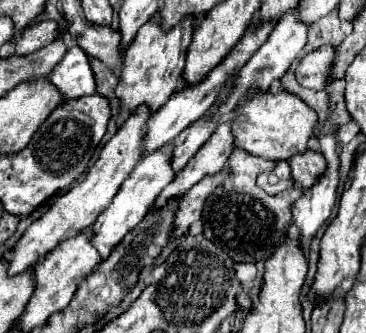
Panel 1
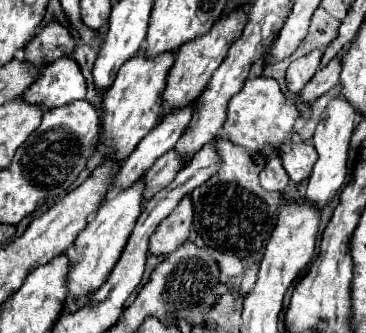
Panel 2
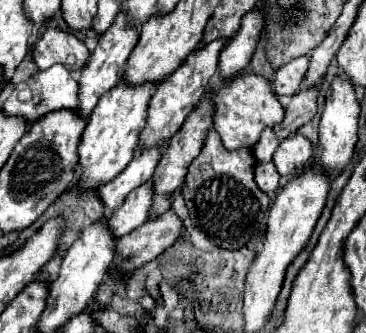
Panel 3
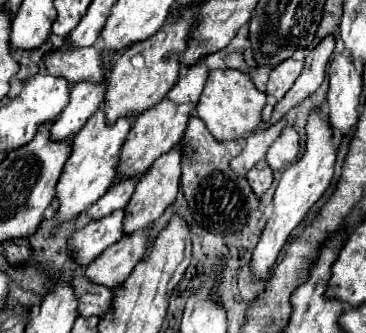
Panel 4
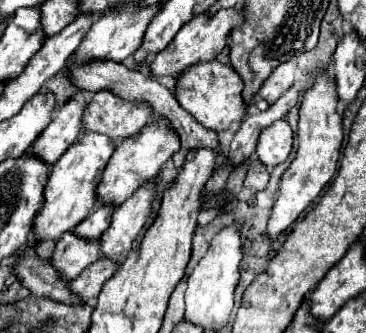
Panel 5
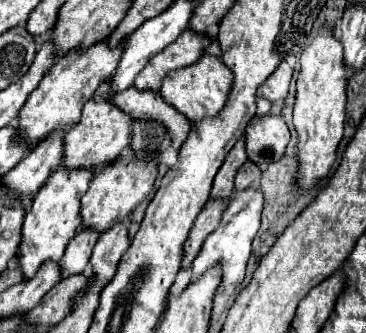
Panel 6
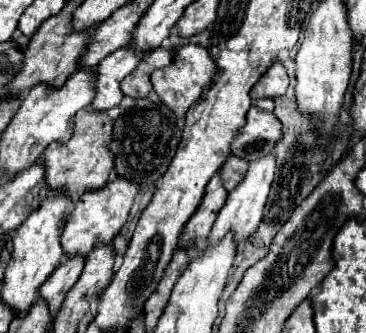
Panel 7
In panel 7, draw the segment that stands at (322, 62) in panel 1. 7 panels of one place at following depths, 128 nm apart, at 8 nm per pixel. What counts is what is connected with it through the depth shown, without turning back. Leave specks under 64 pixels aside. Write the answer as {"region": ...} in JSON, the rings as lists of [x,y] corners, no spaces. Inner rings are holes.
{"region":[[[274,62],[272,68],[268,68],[268,72],[252,88],[250,96],[252,96],[252,100],[278,98],[286,90],[288,90],[288,74],[286,74],[286,68],[280,62]]]}

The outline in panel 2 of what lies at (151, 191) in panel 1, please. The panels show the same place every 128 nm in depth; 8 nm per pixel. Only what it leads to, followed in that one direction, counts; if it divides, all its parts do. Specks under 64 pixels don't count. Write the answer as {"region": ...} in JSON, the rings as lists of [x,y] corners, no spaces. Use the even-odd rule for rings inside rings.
{"region":[[[144,176],[136,180],[132,186],[120,190],[116,196],[106,198],[98,212],[92,216],[88,226],[80,232],[74,242],[74,248],[68,248],[68,258],[72,260],[72,272],[68,274],[68,292],[74,296],[86,296],[88,292],[100,288],[108,274],[112,272],[114,264],[120,260],[124,244],[132,234],[132,228],[142,212],[144,206]]]}

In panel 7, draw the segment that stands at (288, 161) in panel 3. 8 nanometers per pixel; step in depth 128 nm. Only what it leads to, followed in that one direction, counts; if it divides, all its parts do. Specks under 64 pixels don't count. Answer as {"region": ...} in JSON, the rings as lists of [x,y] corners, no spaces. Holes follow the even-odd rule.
{"region":[[[252,106],[246,114],[246,126],[232,142],[232,154],[248,162],[260,160],[260,156],[266,156],[274,150],[280,136],[282,124],[274,112],[264,112]]]}

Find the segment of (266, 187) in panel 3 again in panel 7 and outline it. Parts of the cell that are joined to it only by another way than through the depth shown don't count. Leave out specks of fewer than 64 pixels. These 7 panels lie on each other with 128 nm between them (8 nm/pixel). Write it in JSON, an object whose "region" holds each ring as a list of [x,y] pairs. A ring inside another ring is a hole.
{"region":[[[230,156],[224,164],[222,164],[222,180],[228,192],[232,192],[232,188],[236,188],[240,184],[240,180],[244,180],[244,172],[248,170],[248,162],[240,160],[238,156]]]}

